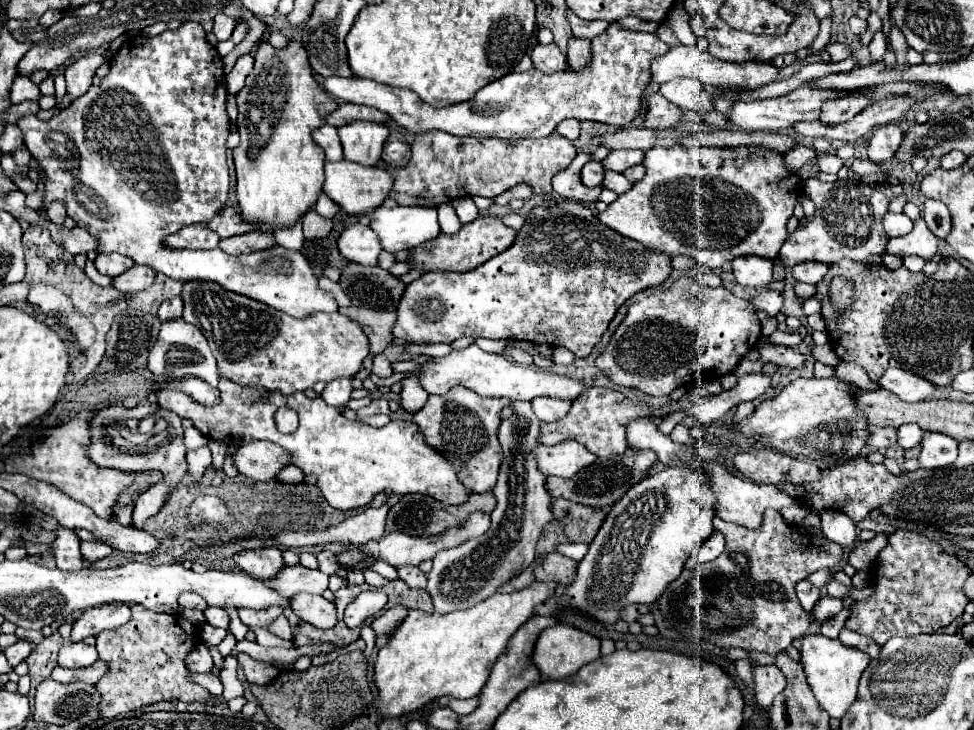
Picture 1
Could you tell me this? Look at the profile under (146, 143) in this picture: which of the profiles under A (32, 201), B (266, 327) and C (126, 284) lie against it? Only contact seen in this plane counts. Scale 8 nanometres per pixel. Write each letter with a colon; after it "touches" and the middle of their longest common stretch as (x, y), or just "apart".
A: touches (44, 194)
B: touches (259, 300)
C: touches (147, 266)

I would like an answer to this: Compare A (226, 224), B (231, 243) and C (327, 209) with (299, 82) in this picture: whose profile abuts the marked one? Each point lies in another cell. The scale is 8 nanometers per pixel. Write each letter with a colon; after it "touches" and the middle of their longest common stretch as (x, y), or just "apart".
A: touches (243, 219)
B: touches (263, 233)
C: touches (316, 200)

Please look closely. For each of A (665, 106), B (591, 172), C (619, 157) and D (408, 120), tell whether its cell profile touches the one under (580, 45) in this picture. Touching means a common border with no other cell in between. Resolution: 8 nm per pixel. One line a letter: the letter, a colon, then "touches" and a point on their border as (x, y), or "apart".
A: apart
B: apart
C: apart
D: touches (588, 62)

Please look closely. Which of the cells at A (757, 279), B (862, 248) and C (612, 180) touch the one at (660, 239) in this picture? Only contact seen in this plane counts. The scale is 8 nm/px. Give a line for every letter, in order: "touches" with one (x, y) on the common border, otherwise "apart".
A: touches (753, 254)
B: touches (782, 245)
C: touches (626, 190)

